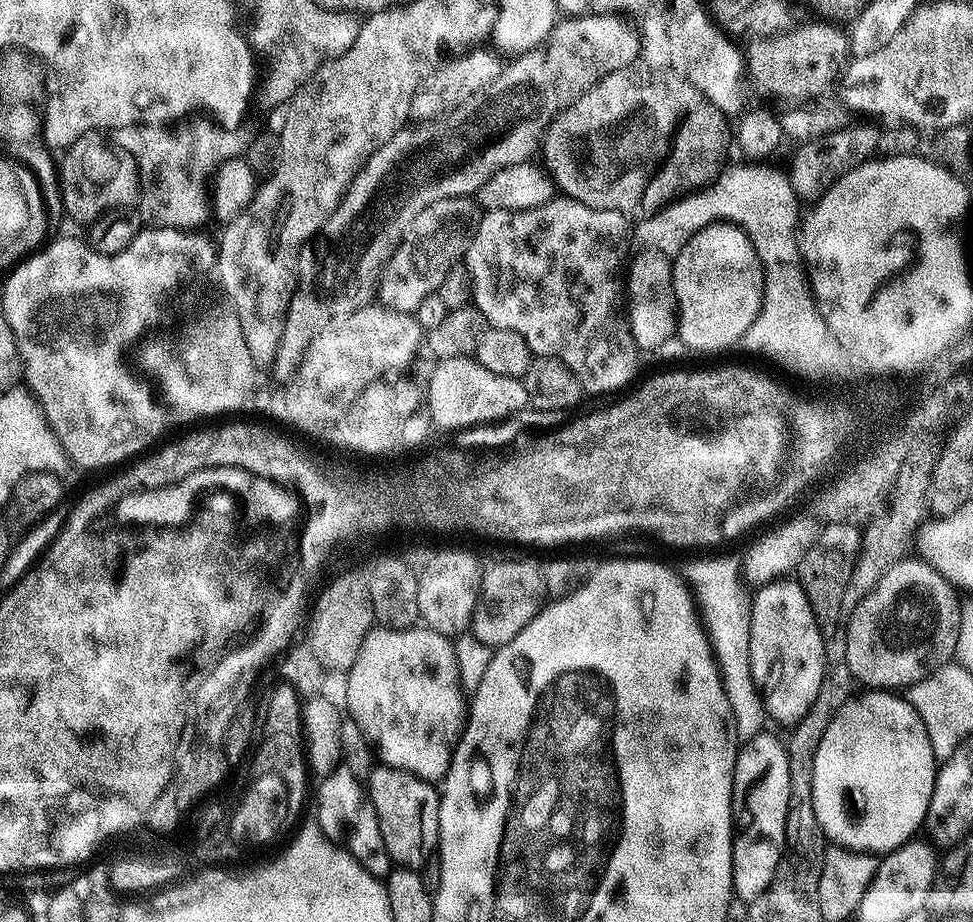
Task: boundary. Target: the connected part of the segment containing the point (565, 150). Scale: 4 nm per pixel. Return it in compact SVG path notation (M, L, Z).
M633 66L606 74L548 124L542 141L543 167L553 185L569 200L614 211L639 222L671 204L678 194L709 187L721 171L725 117L672 70L651 72Z

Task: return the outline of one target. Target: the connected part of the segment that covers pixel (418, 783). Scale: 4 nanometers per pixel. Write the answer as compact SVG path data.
M389 764L373 767L366 784L374 797L382 842L386 842L393 865L420 870L440 843L440 792L437 785L419 780L406 770L391 768Z

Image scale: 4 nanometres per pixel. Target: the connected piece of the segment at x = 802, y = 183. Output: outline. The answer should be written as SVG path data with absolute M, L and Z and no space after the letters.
M868 122L862 128L851 128L845 126L839 132L831 132L829 136L823 136L821 140L809 140L801 143L800 148L792 158L792 165L786 169L786 180L791 185L791 195L797 201L808 200L815 202L857 163L856 155L861 152L861 157L868 158L873 155L872 151L880 148L879 127L875 128L875 123Z

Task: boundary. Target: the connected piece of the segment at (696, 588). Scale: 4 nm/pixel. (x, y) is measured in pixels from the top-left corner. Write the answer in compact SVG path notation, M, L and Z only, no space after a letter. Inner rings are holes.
M708 554L705 560L692 560L688 565L685 566L684 572L682 571L682 580L683 583L687 584L693 597L695 603L698 605L699 611L702 613L702 624L706 629L708 634L708 643L712 649L712 654L716 658L716 663L720 669L720 677L724 683L724 689L726 690L726 702L730 706L730 727L734 733L735 739L737 741L743 742L754 738L755 736L761 735L765 731L764 724L766 725L766 717L764 714L764 703L760 697L760 692L756 689L756 683L754 682L754 674L750 670L750 618L752 617L749 603L746 600L743 600L742 597L736 593L736 576L738 580L738 564L731 560L728 556L712 556L716 554Z

